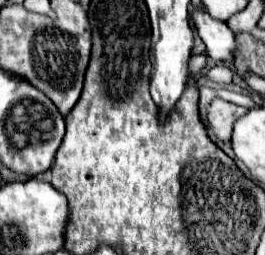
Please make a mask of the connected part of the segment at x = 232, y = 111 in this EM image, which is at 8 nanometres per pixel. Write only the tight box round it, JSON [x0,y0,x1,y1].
[207,98,247,142]

